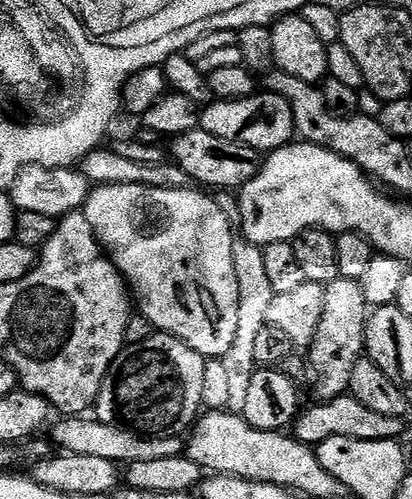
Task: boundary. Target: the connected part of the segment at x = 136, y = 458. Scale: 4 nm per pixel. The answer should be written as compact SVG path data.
M68 415L57 420L51 426L51 440L60 444L61 450L78 455L98 455L98 459L110 459L125 466L153 459L170 459L181 456L186 449L186 441L183 436L175 437L145 437L142 433L136 433L132 429L123 429L120 425L107 425L95 419L89 419L84 415Z

